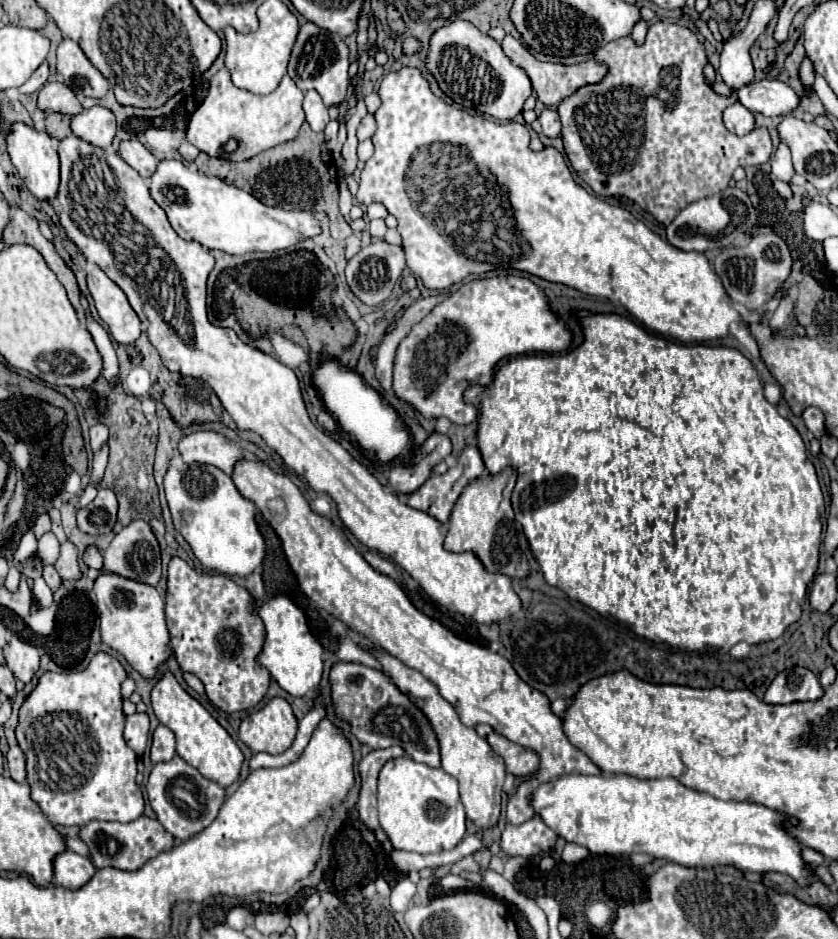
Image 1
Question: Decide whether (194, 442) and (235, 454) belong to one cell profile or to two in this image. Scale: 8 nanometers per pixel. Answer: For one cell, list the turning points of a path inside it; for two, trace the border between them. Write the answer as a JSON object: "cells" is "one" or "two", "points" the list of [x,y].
{"cells":"one","points":[[215,444]]}

